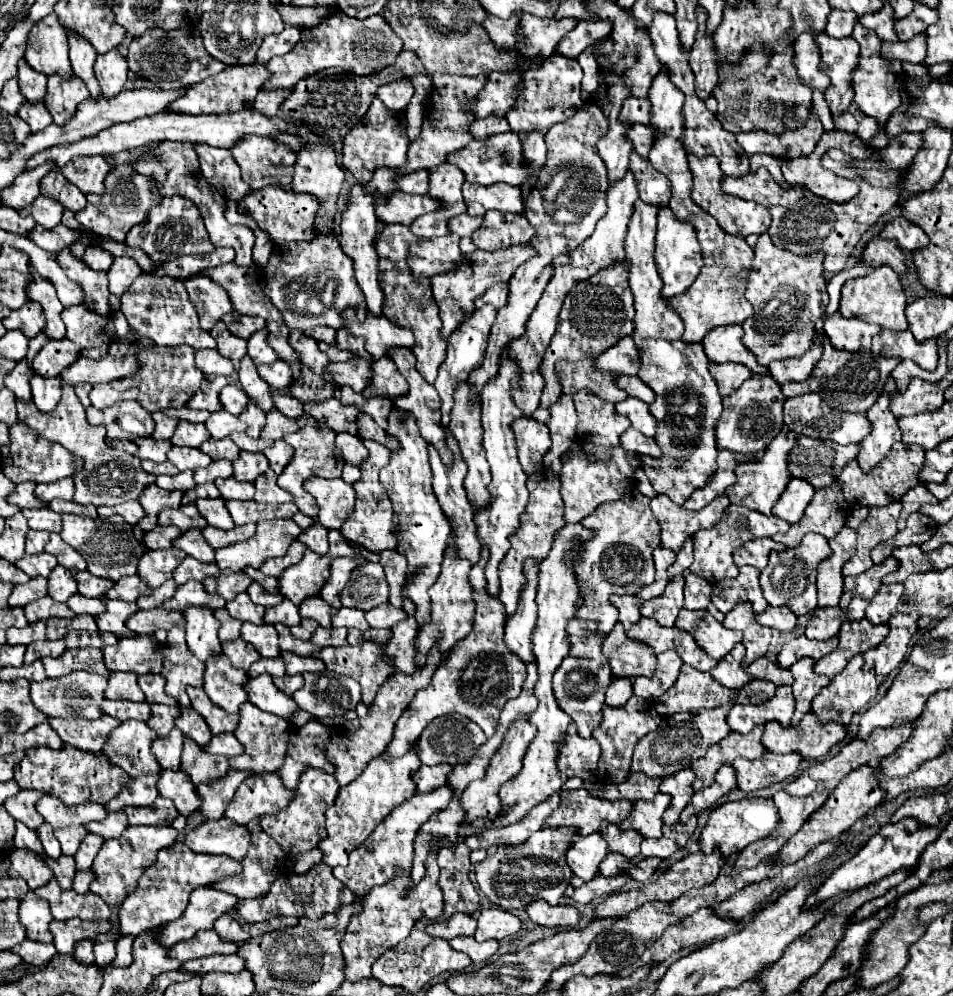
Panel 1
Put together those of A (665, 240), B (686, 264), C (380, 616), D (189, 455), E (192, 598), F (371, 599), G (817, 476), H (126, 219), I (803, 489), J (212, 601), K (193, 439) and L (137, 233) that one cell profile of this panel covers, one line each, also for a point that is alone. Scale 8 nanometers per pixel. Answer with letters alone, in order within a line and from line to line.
A B
C
D
E J
F
G
H
I
K
L

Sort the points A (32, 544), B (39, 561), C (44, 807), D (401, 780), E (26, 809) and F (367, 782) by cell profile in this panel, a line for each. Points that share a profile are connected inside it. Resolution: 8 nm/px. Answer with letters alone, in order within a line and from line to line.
A
B
C
D F
E

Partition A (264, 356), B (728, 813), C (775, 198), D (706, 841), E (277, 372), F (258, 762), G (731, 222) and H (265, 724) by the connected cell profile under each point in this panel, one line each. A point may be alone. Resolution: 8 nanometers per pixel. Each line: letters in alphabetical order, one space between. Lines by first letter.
A
B D
C
E
F H
G

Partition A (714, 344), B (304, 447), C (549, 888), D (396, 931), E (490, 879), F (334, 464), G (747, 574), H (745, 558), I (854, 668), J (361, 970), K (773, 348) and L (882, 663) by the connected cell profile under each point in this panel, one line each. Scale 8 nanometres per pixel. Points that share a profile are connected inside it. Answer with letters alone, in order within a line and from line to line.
A
B F
C E
D J
G
H
I
K
L

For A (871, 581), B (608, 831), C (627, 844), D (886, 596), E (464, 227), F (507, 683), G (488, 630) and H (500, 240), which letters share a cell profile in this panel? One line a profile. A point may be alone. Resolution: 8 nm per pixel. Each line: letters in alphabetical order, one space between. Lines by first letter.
A
B C
D
E
F G
H

